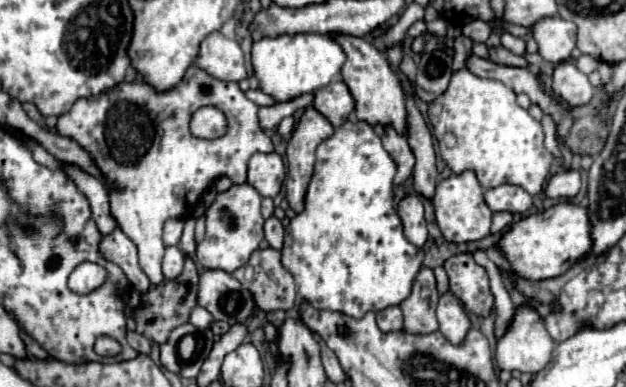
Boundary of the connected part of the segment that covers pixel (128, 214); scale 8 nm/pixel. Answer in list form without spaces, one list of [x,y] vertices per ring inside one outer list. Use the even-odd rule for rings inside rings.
[[[196,65],[188,67],[182,81],[168,89],[168,91],[156,91],[146,81],[132,81],[122,83],[120,91],[116,89],[116,97],[108,101],[102,95],[90,97],[90,99],[78,99],[74,107],[58,119],[58,133],[62,137],[68,137],[76,141],[98,165],[104,185],[108,185],[110,195],[110,213],[116,219],[118,227],[134,241],[138,247],[138,259],[142,271],[148,275],[152,285],[158,285],[164,281],[164,275],[160,271],[160,263],[164,257],[162,249],[162,227],[168,219],[186,219],[194,215],[194,209],[198,207],[202,195],[208,191],[208,187],[214,183],[216,177],[228,175],[232,183],[240,185],[246,181],[246,165],[254,153],[272,153],[272,141],[262,131],[258,123],[258,107],[240,91],[238,83],[226,83],[218,81],[210,75],[206,75]],[[126,99],[138,103],[138,107],[146,109],[156,125],[156,137],[152,143],[152,149],[148,155],[142,155],[138,163],[134,165],[120,165],[116,163],[104,145],[104,119],[110,103]],[[212,103],[224,115],[228,117],[228,133],[220,139],[196,139],[190,135],[188,123],[196,109],[202,105]]]

